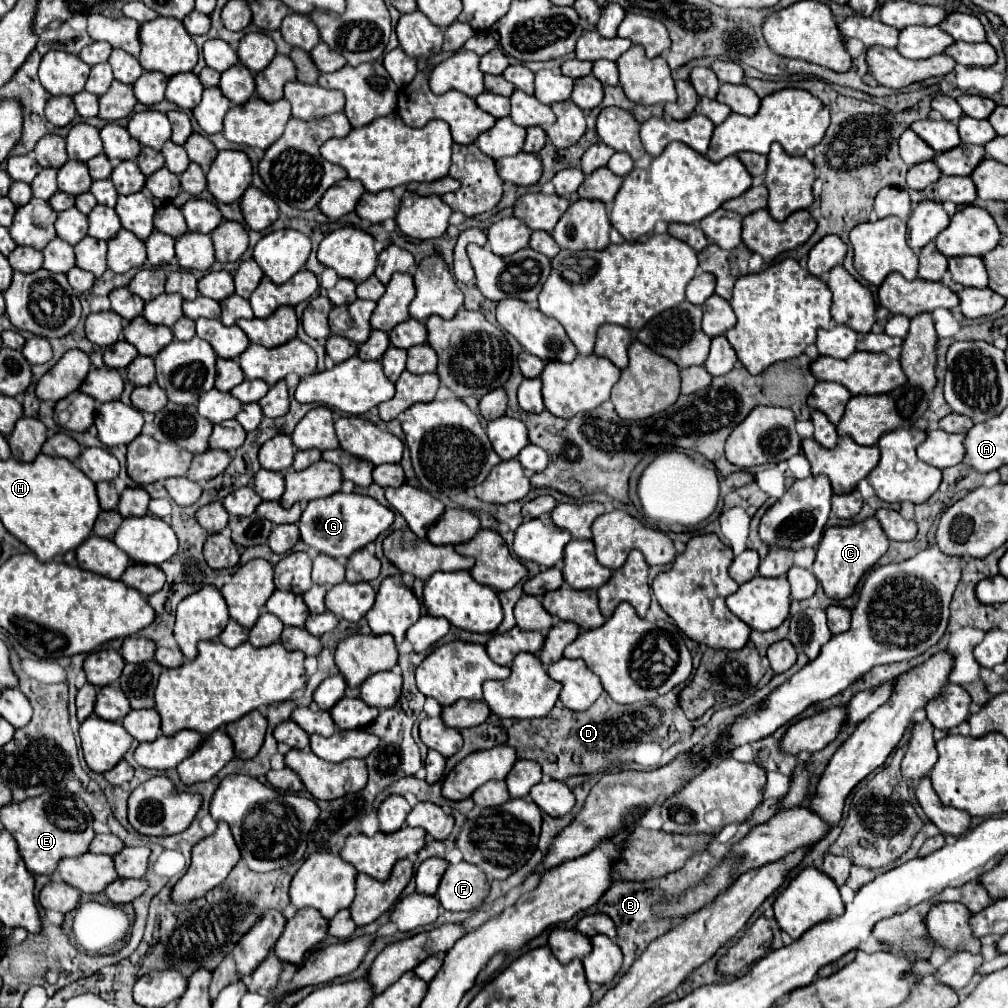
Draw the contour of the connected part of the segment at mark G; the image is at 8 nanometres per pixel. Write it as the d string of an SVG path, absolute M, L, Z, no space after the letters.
M336 492L332 496L308 502L308 506L302 512L302 518L298 520L298 528L302 540L308 546L336 560L346 560L356 550L362 550L368 542L374 542L384 530L390 528L392 522L394 522L394 512L378 504L374 498L356 492L352 494Z

